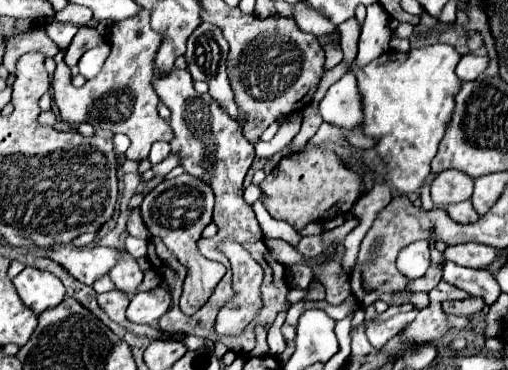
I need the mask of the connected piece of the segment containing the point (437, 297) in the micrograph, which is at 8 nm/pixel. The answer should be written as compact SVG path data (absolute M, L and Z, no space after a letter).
M439 282L439 284L429 292L431 304L441 304L443 300L463 300L463 298L469 298L469 294L463 292L463 290L457 288L457 286L447 284L447 282Z

